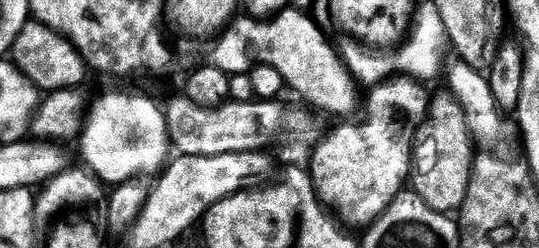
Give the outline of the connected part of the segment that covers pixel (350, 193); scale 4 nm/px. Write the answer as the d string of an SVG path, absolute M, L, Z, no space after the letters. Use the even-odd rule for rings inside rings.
M406 76L390 78L385 83L372 87L367 92L368 96L365 96L367 118L363 124L340 123L343 125L333 129L331 136L329 132L329 135L314 145L309 156L309 175L311 183L315 186L315 195L328 209L335 208L334 215L344 225L352 224L353 227L360 228L360 230L366 229L374 224L386 208L404 191L403 183L406 180L408 183L413 172L415 135L419 133L419 128L427 119L429 92L423 88L426 87L422 83Z

